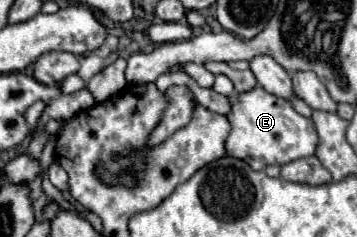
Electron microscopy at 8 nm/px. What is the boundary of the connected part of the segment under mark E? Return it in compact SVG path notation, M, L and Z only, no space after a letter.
M257 86L251 92L237 94L231 100L231 134L227 138L227 154L245 160L253 170L263 170L267 164L283 166L287 162L313 156L317 150L317 130L311 118L305 118L293 110L293 106L275 94L269 94L265 88Z

